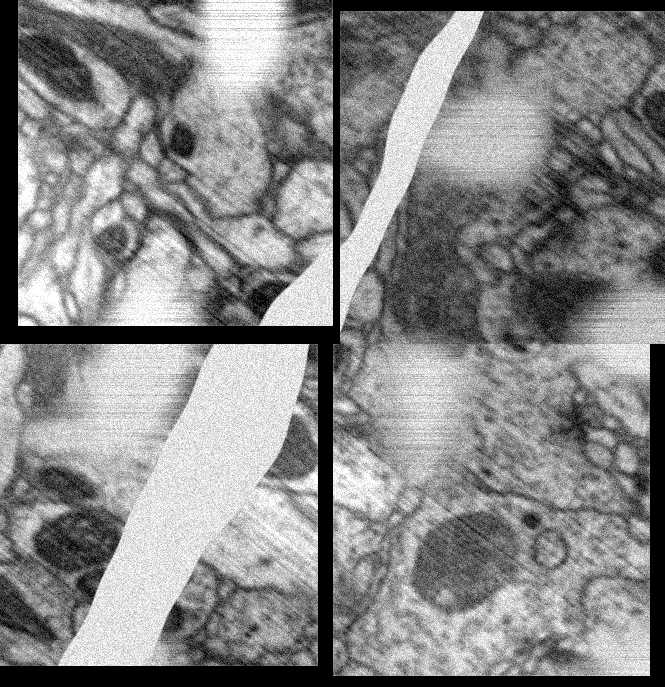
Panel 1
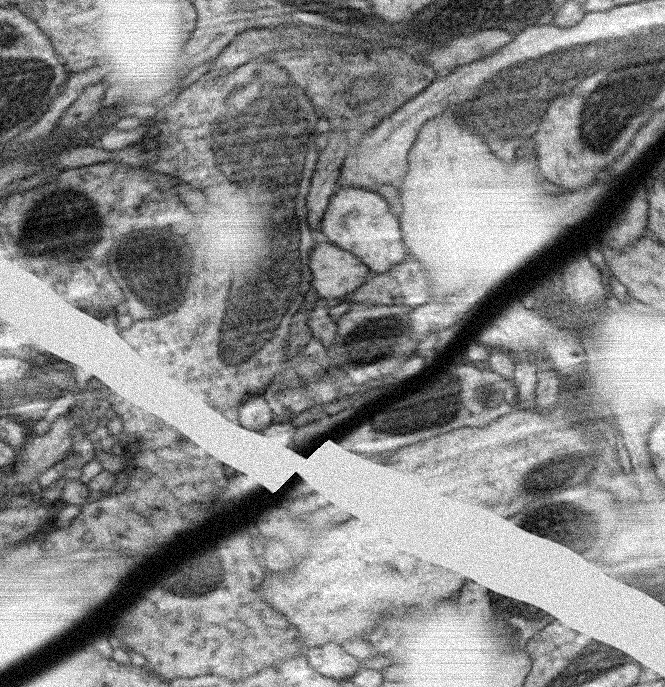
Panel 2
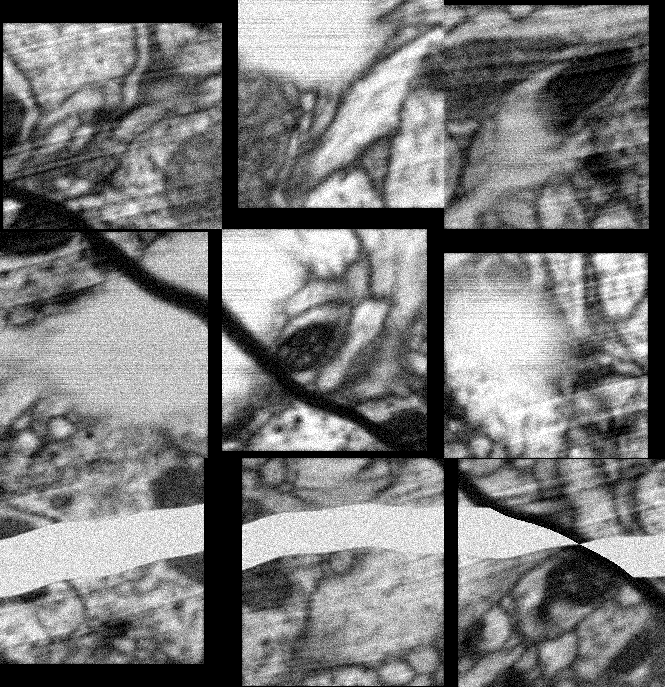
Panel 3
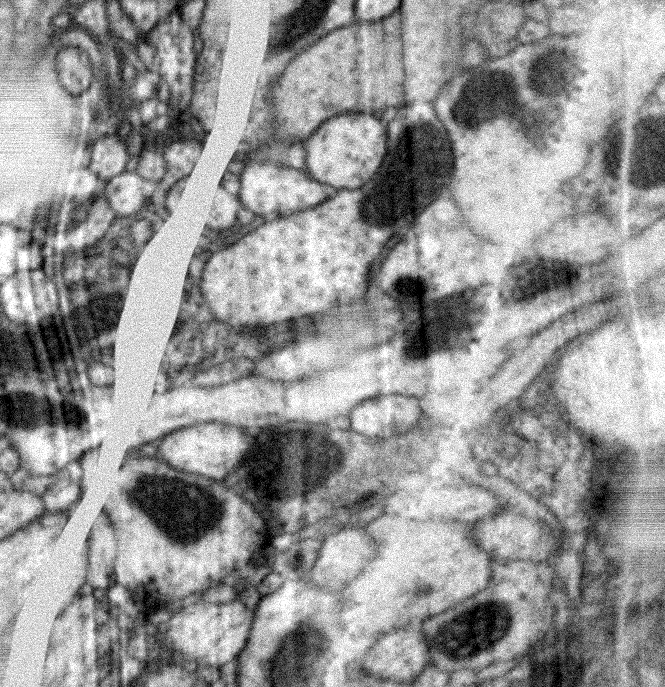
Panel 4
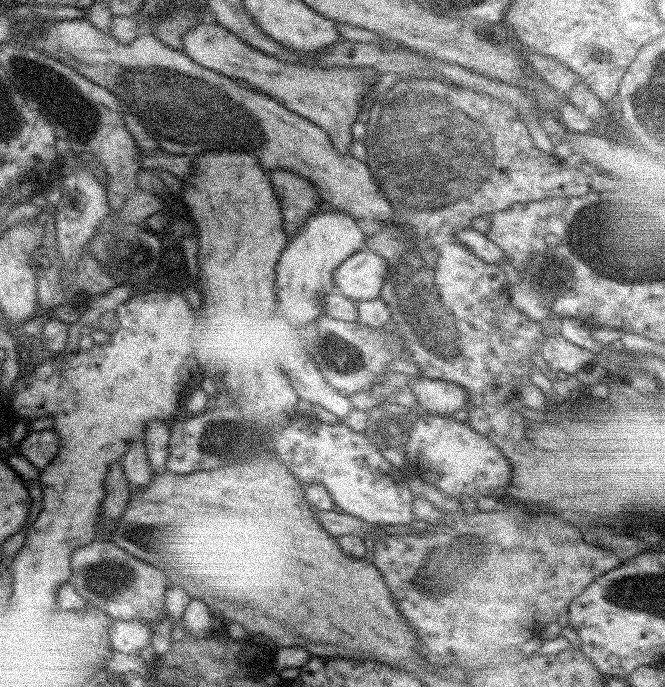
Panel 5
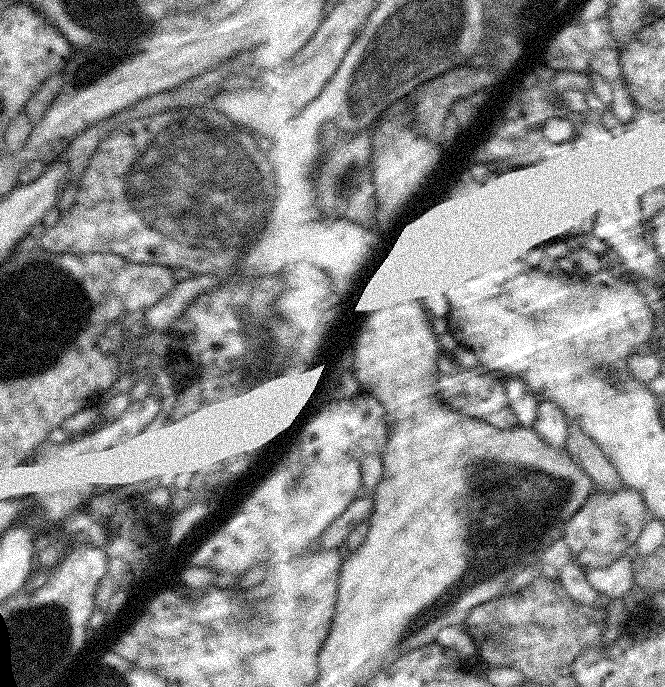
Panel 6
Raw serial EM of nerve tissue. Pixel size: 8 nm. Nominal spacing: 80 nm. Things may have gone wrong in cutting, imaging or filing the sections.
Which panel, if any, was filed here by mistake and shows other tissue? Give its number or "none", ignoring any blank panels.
4

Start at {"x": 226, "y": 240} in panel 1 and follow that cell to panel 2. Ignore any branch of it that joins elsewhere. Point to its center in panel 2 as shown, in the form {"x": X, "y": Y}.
{"x": 407, "y": 287}

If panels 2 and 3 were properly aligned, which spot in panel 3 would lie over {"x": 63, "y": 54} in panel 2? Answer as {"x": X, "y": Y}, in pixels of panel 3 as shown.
{"x": 35, "y": 89}

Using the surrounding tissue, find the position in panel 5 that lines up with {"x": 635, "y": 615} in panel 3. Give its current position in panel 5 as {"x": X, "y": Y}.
{"x": 57, "y": 616}

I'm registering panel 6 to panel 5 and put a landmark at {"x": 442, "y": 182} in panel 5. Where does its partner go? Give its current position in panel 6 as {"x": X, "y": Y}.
{"x": 199, "y": 227}

